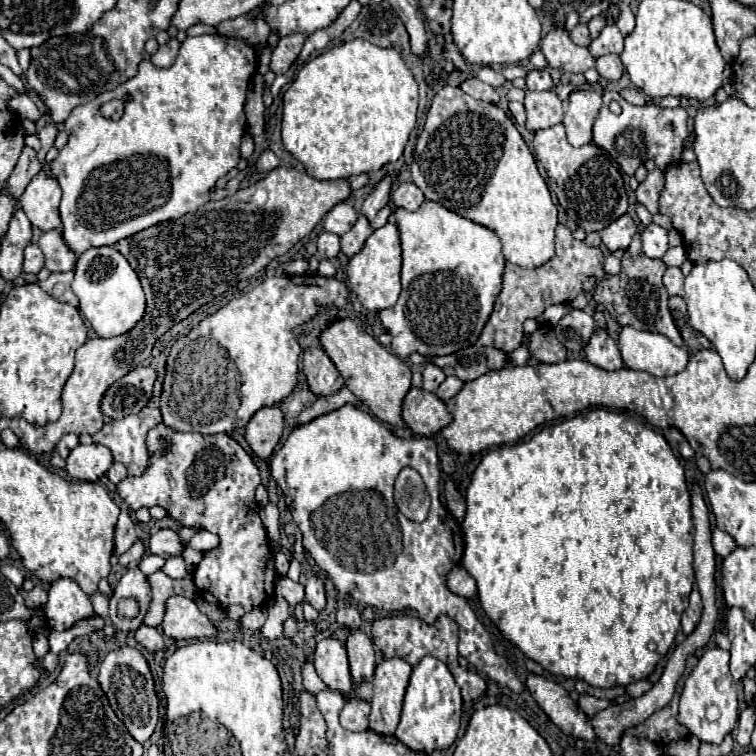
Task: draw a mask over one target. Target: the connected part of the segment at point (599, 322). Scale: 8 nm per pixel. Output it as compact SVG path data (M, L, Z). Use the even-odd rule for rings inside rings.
M595 312L593 318L595 318L595 334L591 336L589 344L583 350L585 358L591 364L595 364L595 366L599 366L603 370L619 370L619 368L623 368L619 348L617 348L615 340L605 330L603 312Z

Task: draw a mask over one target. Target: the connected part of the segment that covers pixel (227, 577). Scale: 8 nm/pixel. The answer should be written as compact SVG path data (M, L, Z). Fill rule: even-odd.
M163 422L157 424L153 430L147 432L147 450L149 450L149 466L141 476L129 476L117 484L119 496L125 500L125 504L133 508L151 508L161 506L167 510L167 514L177 520L179 524L193 528L193 530L207 530L219 536L219 546L205 552L201 564L196 566L193 572L193 581L197 586L197 592L203 594L207 602L217 604L219 608L227 608L233 604L239 604L245 608L245 612L251 612L253 608L259 608L269 602L275 590L275 558L269 548L269 538L265 532L265 526L259 518L259 504L255 502L255 488L259 486L259 470L253 464L251 456L227 434L213 434L203 436L199 432L177 432ZM155 436L171 436L173 446L169 454L155 456Z

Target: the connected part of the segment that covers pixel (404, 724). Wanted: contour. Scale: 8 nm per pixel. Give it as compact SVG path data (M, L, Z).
M423 656L421 662L413 668L403 702L401 722L397 726L395 736L407 748L431 754L433 750L445 750L455 742L459 722L461 722L461 690L453 680L453 674L449 672L445 662L433 656Z

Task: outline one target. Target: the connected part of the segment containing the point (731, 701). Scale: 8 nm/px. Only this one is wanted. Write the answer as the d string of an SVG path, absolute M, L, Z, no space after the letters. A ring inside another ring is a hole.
M709 648L693 668L693 672L687 676L683 692L681 692L681 702L679 702L679 714L677 720L689 728L693 736L697 736L701 742L709 744L721 744L727 734L731 734L737 726L739 718L739 700L737 700L737 688L735 682L729 674L729 652L721 648ZM707 706L719 706L721 718L717 722L709 722L705 718Z

